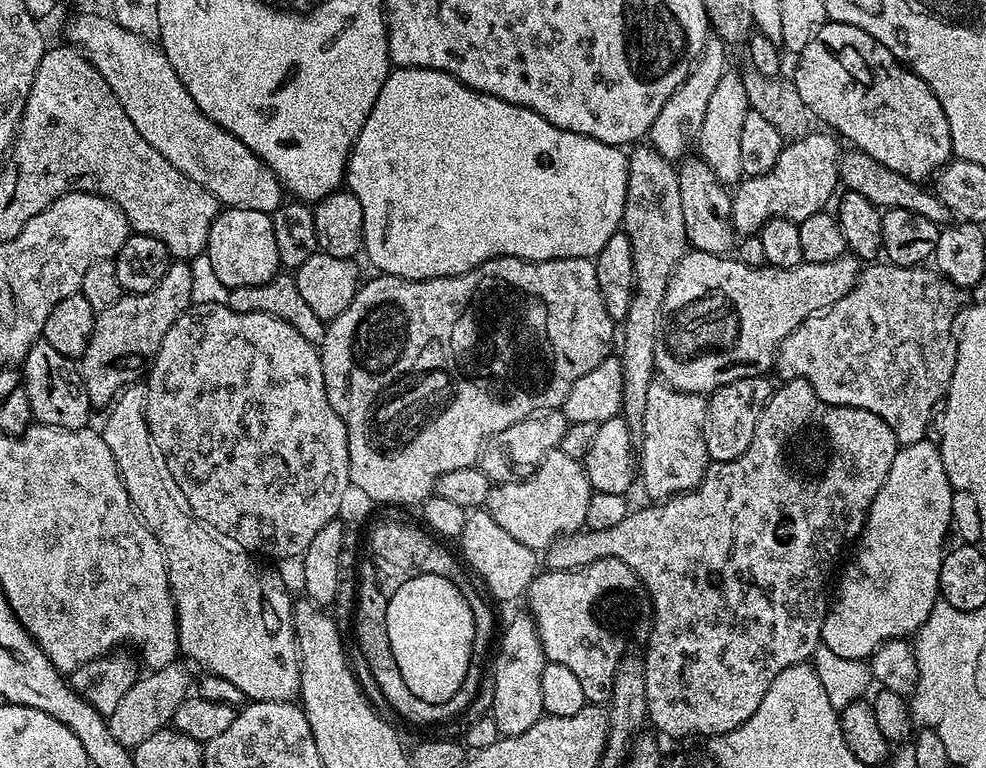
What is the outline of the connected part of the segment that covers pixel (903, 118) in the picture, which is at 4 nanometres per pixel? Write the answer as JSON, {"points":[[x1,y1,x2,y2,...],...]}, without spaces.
{"points":[[826,23,798,53,797,60,800,61,796,64,794,83,798,94,802,94,802,102,806,102,819,123,820,120,824,123,821,125,848,139,853,149,870,154,882,166,890,166,890,170,917,182,927,181,927,176,935,177,953,159,950,122,946,122,934,90,911,68,901,64,882,42,866,34,866,30,853,24]]}

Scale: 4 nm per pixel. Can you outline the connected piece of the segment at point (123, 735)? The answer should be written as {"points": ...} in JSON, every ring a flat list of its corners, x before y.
{"points":[[177,660,137,677,134,686,126,692,122,701,118,702,117,709,108,716,110,731,125,747,140,745,150,734,171,723,174,711,178,710,178,706,192,690,190,672,183,663]]}

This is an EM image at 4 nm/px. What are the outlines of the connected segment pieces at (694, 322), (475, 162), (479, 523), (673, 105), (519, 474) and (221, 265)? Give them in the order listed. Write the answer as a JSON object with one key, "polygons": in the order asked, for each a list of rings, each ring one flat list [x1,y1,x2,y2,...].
{"polygons":[[[695,250,685,252,668,280,660,311,662,335,656,350,656,372,659,379,677,388,679,392,711,394,726,386,726,382,765,375,769,371,767,368,771,369,775,365,776,354,784,339,803,320,838,302,838,298,842,298,856,284,861,271,861,261,851,254,842,255,834,262,825,264,802,263,793,268,752,268,738,258,729,258,727,255,715,256]],[[398,68,389,71,378,98,354,142,348,156,346,188,358,198,362,206,364,227,363,255,368,255,377,273,401,276,407,280,429,280,435,276,461,276,474,270,482,262,499,256,513,256,519,260,561,260,562,258,595,258,610,242,615,232,621,231,626,206,628,158,617,145,603,144,589,136,574,134,554,126,534,110,494,98,485,92,466,86,458,78,433,68]],[[472,510,468,512,466,526,462,526,462,534,458,537,458,544,464,551,462,560,477,577,484,579,483,587,492,591,491,599,516,600,527,593,532,585,532,579,538,575,536,568,537,553,530,546,522,546,518,538,506,534,498,522,486,510]],[[715,34,709,35,704,49,699,58,694,61,692,71,688,73,682,86,678,86,678,90,674,90,674,94,670,94,670,98,666,98,666,106,662,106,662,110,658,110,658,118,654,118,647,139,650,141,650,147,658,150,658,154,662,154,662,158,676,162,689,155,691,148,688,147,691,144,693,147,694,141,702,130,702,118,706,118,706,106,714,94,714,89,718,87,719,79,729,67,728,56,724,51,726,51,724,41]],[[560,410,537,412,535,416,514,422,514,426,506,426,506,430,492,437,478,461,478,466,491,478,493,485,522,482,538,470,548,452,559,449,562,434,566,434,568,425,568,420]],[[229,207,217,211,210,226,206,253,219,281,229,289,265,284,281,271,272,217,267,212]]]}

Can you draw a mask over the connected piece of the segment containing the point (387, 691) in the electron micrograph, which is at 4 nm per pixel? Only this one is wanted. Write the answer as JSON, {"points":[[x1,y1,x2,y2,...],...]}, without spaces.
{"points":[[364,558,360,564,360,585,356,588,356,644,360,647,360,656,372,675,378,691,393,710,399,709,402,700,408,700,408,710,412,708,428,708,419,700,412,700,413,693,406,682,402,682,402,670,398,670,398,662,394,662,394,650,390,650,390,634,386,634,386,606,389,593,385,585,378,582,376,567,371,559]]}

